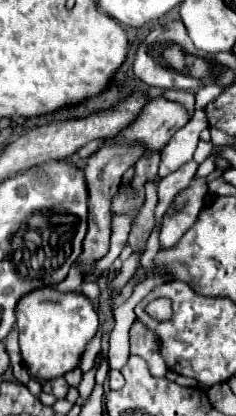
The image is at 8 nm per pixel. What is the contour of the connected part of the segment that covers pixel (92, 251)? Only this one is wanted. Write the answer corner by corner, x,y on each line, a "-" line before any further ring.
118,145
118,147
104,147
98,153
94,153
86,167
84,167
84,177
86,177
86,185
88,185
88,233
84,239
84,247
82,253
76,261
76,265
80,267
82,275
92,273
92,267
98,263
100,257
104,257
108,253
108,245
110,245
110,221
112,221
112,213
110,213
110,203
112,203
112,193
116,193
116,189
120,189
120,179
122,173
132,167
144,153
140,145

